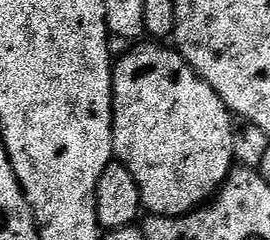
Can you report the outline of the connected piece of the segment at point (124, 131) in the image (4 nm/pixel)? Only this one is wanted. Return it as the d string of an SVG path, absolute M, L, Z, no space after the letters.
M142 42L131 48L134 49L127 56L122 56L119 60L117 57L112 68L114 74L114 154L117 163L125 166L128 174L132 174L132 178L136 178L142 207L150 216L187 216L194 209L203 207L217 193L218 189L229 180L231 171L236 164L233 156L233 134L236 124L232 119L230 109L216 94L216 90L212 90L212 86L208 86L208 82L199 78L190 69L190 63L173 47L163 46L158 42Z

